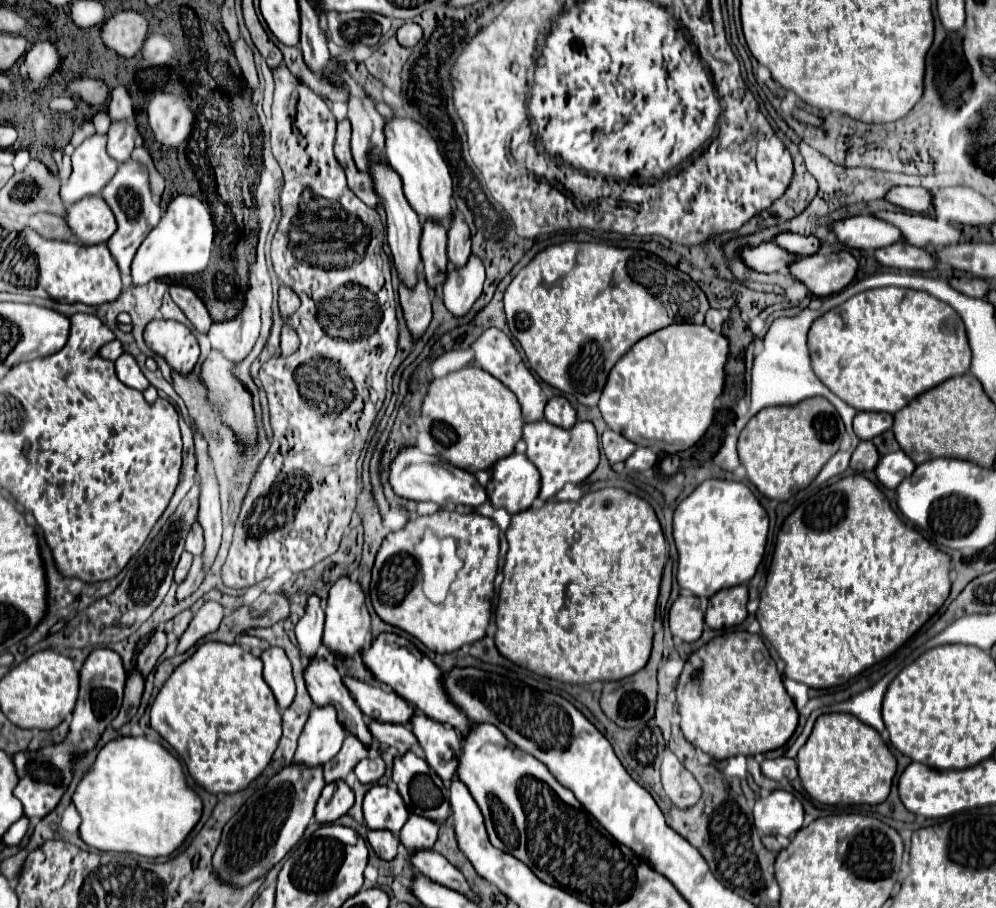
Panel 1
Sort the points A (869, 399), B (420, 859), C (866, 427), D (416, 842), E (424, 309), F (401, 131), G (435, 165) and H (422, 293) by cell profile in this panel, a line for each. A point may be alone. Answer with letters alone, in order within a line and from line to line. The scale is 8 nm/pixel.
A
B
C
D
E H
F G

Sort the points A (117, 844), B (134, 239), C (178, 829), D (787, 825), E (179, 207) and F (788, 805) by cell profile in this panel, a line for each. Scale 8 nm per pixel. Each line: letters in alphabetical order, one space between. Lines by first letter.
A C
B
D F
E

